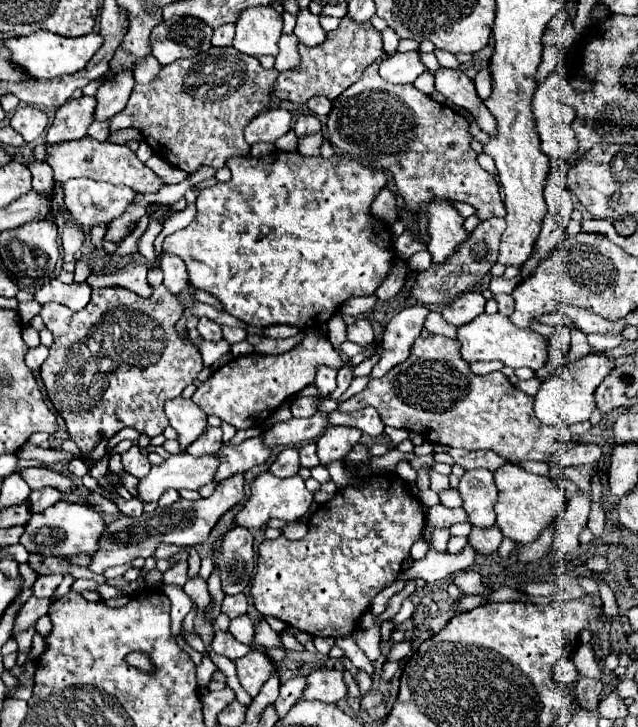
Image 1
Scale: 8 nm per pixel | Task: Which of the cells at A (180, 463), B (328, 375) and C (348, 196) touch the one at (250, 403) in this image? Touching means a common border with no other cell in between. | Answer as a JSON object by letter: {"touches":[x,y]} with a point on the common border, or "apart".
{"A":"apart","B":{"touches":[324,365]},"C":{"touches":[309,328]}}

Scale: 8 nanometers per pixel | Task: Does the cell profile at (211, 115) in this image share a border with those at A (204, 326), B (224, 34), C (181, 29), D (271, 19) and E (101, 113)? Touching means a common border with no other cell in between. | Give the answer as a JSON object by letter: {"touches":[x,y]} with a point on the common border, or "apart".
{"A":"apart","B":{"touches":[221,46]},"C":{"touches":[187,58]},"D":{"touches":[244,53]},"E":{"touches":[125,105]}}

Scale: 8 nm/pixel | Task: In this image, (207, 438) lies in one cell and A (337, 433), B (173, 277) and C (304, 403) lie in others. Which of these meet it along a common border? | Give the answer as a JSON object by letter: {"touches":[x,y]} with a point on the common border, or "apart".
{"A":"apart","B":"apart","C":"apart"}

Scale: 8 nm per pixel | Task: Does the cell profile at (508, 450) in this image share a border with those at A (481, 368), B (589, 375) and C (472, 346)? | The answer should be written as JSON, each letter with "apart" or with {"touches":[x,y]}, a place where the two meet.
{"A":{"touches":[481,375]},"B":{"touches":[542,421]},"C":{"touches":[459,351]}}

